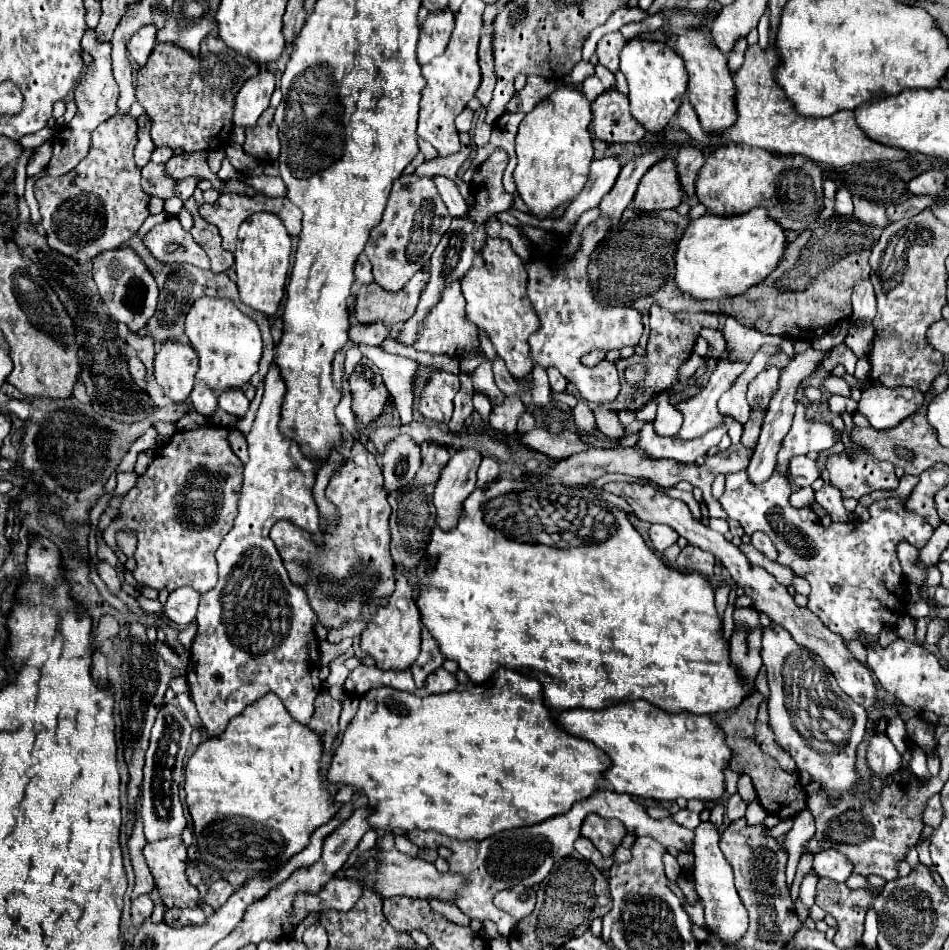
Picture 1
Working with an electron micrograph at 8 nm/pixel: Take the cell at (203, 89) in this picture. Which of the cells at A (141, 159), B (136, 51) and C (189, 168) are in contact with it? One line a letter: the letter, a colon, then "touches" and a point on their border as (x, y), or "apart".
A: touches (149, 129)
B: touches (149, 54)
C: touches (195, 151)

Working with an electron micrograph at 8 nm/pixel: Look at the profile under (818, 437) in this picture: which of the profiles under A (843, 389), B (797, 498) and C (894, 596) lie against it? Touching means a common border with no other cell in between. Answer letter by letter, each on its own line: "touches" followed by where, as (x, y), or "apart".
A: apart
B: apart
C: touches (781, 472)

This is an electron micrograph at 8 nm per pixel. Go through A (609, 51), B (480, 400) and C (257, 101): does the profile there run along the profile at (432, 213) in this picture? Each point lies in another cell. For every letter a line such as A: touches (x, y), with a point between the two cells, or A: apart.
A: apart
B: apart
C: apart

